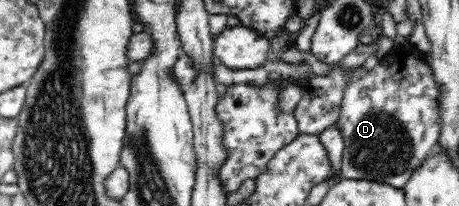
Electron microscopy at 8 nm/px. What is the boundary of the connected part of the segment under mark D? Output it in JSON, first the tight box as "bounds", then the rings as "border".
{"bounds":[337,44,440,189],"border":[[[413,44],[402,46],[402,48],[393,48],[388,55],[385,56],[372,70],[367,70],[365,67],[356,67],[350,74],[347,80],[341,109],[337,120],[337,127],[341,130],[345,149],[343,150],[343,159],[341,160],[340,175],[348,179],[364,179],[370,181],[381,182],[394,186],[396,189],[403,189],[407,182],[411,179],[414,171],[423,164],[424,160],[430,156],[432,150],[437,148],[438,138],[440,138],[440,115],[437,112],[437,86],[434,79],[432,67],[430,67],[428,58],[420,56],[421,52]]]}

